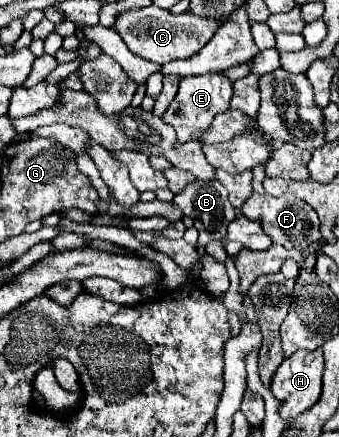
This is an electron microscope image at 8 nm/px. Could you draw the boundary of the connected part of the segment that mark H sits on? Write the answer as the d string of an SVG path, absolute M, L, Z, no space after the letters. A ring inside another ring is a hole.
M297 351L287 357L277 369L271 381L271 393L283 405L283 419L291 421L293 405L299 409L299 415L305 413L321 397L321 377L323 377L323 351Z

